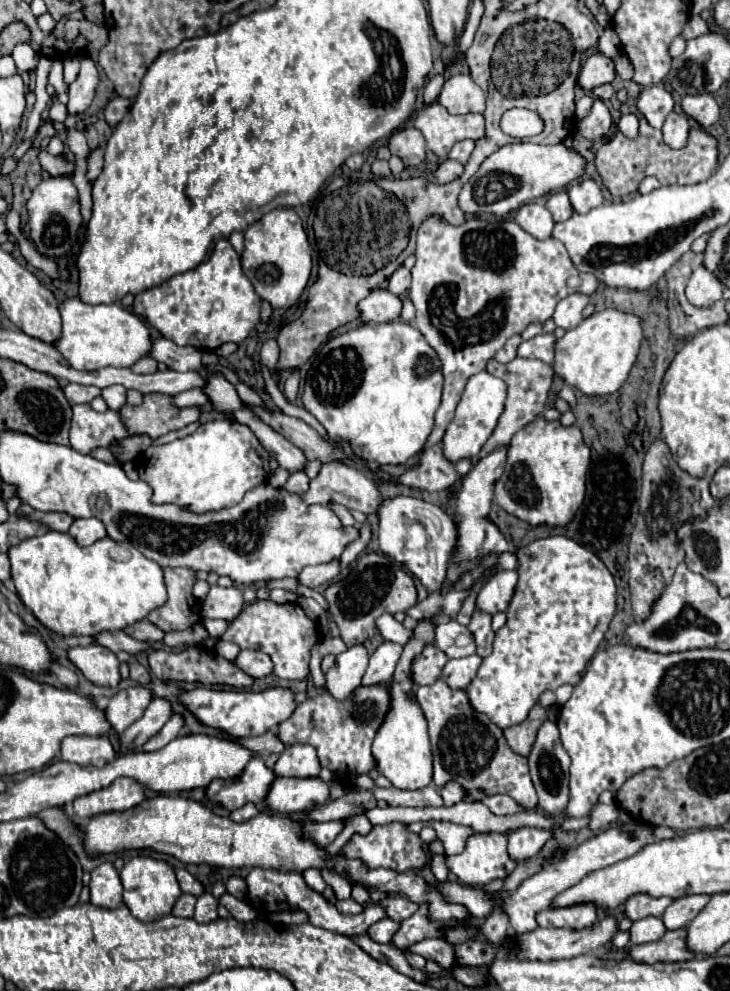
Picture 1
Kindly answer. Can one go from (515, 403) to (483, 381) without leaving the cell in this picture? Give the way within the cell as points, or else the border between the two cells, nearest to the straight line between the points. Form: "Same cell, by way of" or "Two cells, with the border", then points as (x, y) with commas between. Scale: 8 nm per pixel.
Two cells, with the border (471, 459), (480, 453), (488, 438), (494, 433), (498, 420), (502, 412), (504, 412), (507, 398), (507, 386), (504, 380), (490, 374), (486, 370)

